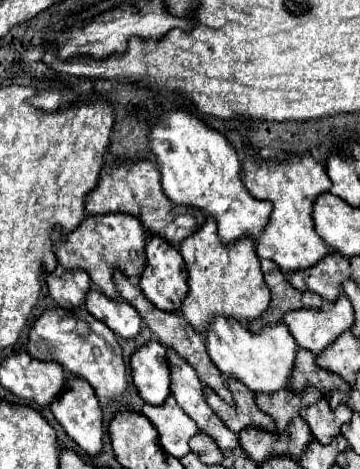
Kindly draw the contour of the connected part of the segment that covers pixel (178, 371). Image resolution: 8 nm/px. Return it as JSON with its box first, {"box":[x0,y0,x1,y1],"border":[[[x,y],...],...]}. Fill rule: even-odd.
{"box":[167,349,239,451],"border":[[[167,349],[167,361],[171,367],[171,393],[179,407],[199,425],[199,431],[209,435],[221,451],[233,451],[239,447],[239,435],[229,431],[207,405],[205,391],[195,369],[173,349]]]}

